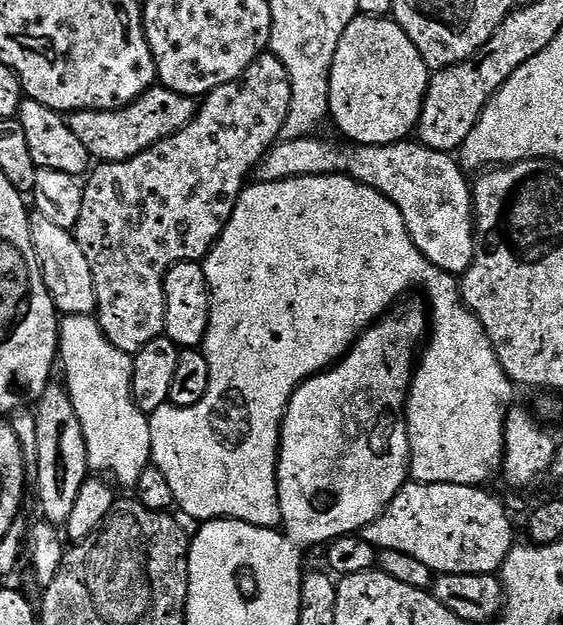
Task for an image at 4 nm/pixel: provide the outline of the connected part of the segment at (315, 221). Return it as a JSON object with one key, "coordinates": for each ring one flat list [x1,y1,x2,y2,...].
{"coordinates":[[297,176,291,180,277,180,271,184,251,183,243,188,232,210,228,226,215,242,214,249,206,255,204,267,210,287,210,321,204,341,204,351,208,358,208,394,204,394,204,398,196,402,196,406,175,408,167,402,160,406,160,410,149,413,152,434,150,459,153,467,160,469,172,485,177,511,182,511,184,515,198,520,197,522,239,520,257,528,278,528,284,520,284,504,278,494,278,442,282,438,282,419,292,394,310,377,334,367,350,351,350,347,359,336,371,324,387,315,407,295,405,292,414,287,426,288,428,339,421,349,420,359,414,370,414,380,410,384,410,396,406,399,406,425,410,435,410,476,421,484,448,483,472,487,489,485,489,480,501,473,506,416,515,403,515,385,500,366,496,350,484,326,478,320,478,315,462,300,459,277,453,276,451,272,441,272,428,258,424,258,424,254,420,254,416,242,412,242,408,234,408,226,404,226,400,210,391,200,384,198,384,194,380,194,375,188,364,186,351,176]]}

